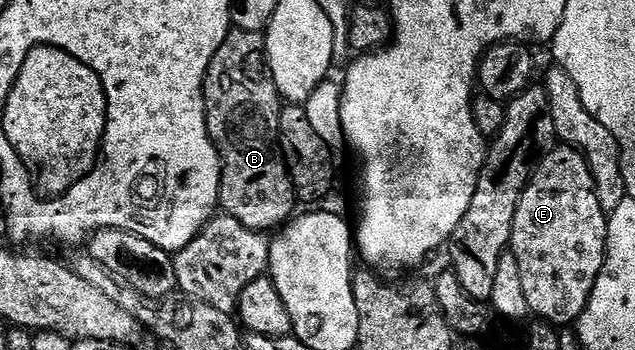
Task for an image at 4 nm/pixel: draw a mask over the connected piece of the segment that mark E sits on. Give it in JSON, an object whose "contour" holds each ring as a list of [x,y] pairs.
{"contour":[[[556,147],[536,165],[531,182],[517,203],[517,215],[513,215],[509,252],[517,259],[517,267],[521,270],[521,284],[528,310],[535,313],[538,320],[548,321],[556,327],[571,327],[578,322],[605,263],[607,218],[608,214],[604,213],[601,203],[597,203],[593,175],[576,149]]]}

